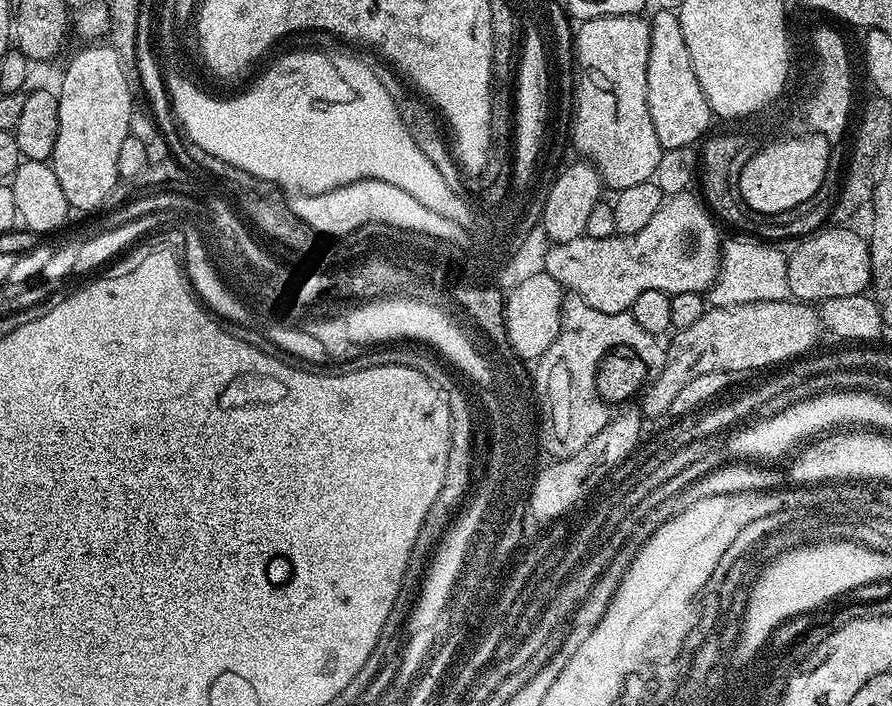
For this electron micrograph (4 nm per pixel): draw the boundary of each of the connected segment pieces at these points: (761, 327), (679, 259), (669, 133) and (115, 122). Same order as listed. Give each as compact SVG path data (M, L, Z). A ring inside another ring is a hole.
M786 299L732 308L709 307L687 330L676 332L670 338L673 339L665 349L663 370L653 377L641 395L641 413L647 421L664 418L675 395L699 375L750 372L799 359L815 349L813 346L821 330L817 309L803 301Z
M688 192L667 197L654 218L650 218L650 222L646 222L646 226L642 226L638 234L617 234L610 238L590 238L585 234L565 244L553 243L552 249L544 256L542 270L550 274L550 278L554 278L554 282L558 282L575 299L586 302L594 310L602 310L602 314L629 311L634 298L638 298L642 290L662 290L668 296L691 292L707 293L716 280L716 275L720 273L722 235L716 229L717 221L713 213L697 197L696 200Z
M656 10L650 16L650 23L646 94L654 134L658 134L661 149L691 148L697 143L696 139L699 141L705 135L708 123L713 123L712 108L706 94L702 94L702 86L698 86L698 78L694 78L694 66L690 66L690 50L686 50L686 38L682 38L679 15L672 10Z
M104 42L84 46L88 48L82 49L69 62L68 69L60 80L58 138L54 142L54 154L50 161L54 174L58 174L58 183L62 185L62 191L66 194L69 205L73 209L81 208L84 212L92 212L103 200L107 201L120 180L118 150L129 136L131 128L128 127L132 124L132 88L128 85L124 64L114 49L100 43Z

